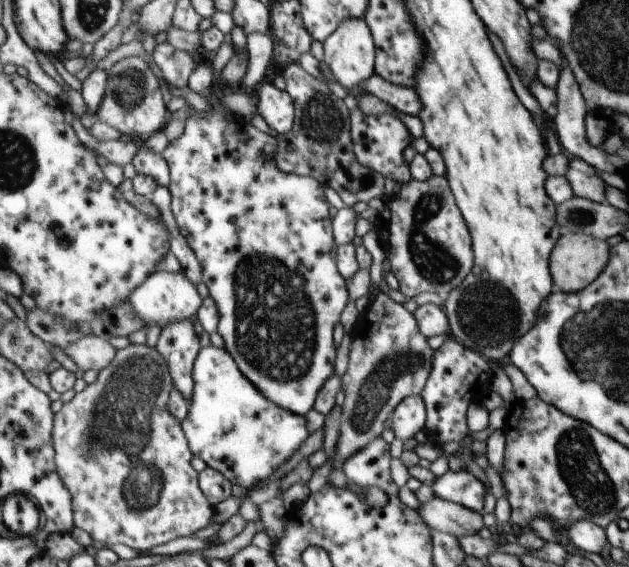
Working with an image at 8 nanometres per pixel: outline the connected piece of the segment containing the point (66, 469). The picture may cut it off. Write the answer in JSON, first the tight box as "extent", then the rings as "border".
{"extent":[55,344,215,551],"border":[[[131,344],[119,350],[117,359],[100,371],[101,377],[97,383],[88,383],[87,387],[76,394],[76,396],[66,403],[55,417],[55,449],[57,449],[57,471],[63,475],[63,481],[70,486],[71,493],[74,494],[74,509],[76,526],[90,533],[90,536],[105,546],[122,544],[133,549],[147,551],[159,545],[165,545],[177,537],[189,537],[201,531],[207,525],[213,523],[215,507],[209,503],[209,499],[199,489],[197,483],[197,473],[191,467],[191,451],[189,451],[189,439],[185,431],[181,431],[179,421],[171,415],[169,402],[171,390],[174,387],[174,377],[171,373],[171,363],[167,357],[159,351],[158,347],[149,347],[147,344]]]}

